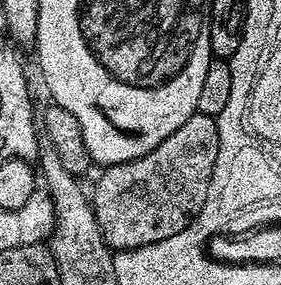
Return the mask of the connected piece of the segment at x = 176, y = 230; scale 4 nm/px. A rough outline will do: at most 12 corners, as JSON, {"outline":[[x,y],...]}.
{"outline":[[197,112],[89,197],[112,251],[184,233],[219,163]]}

